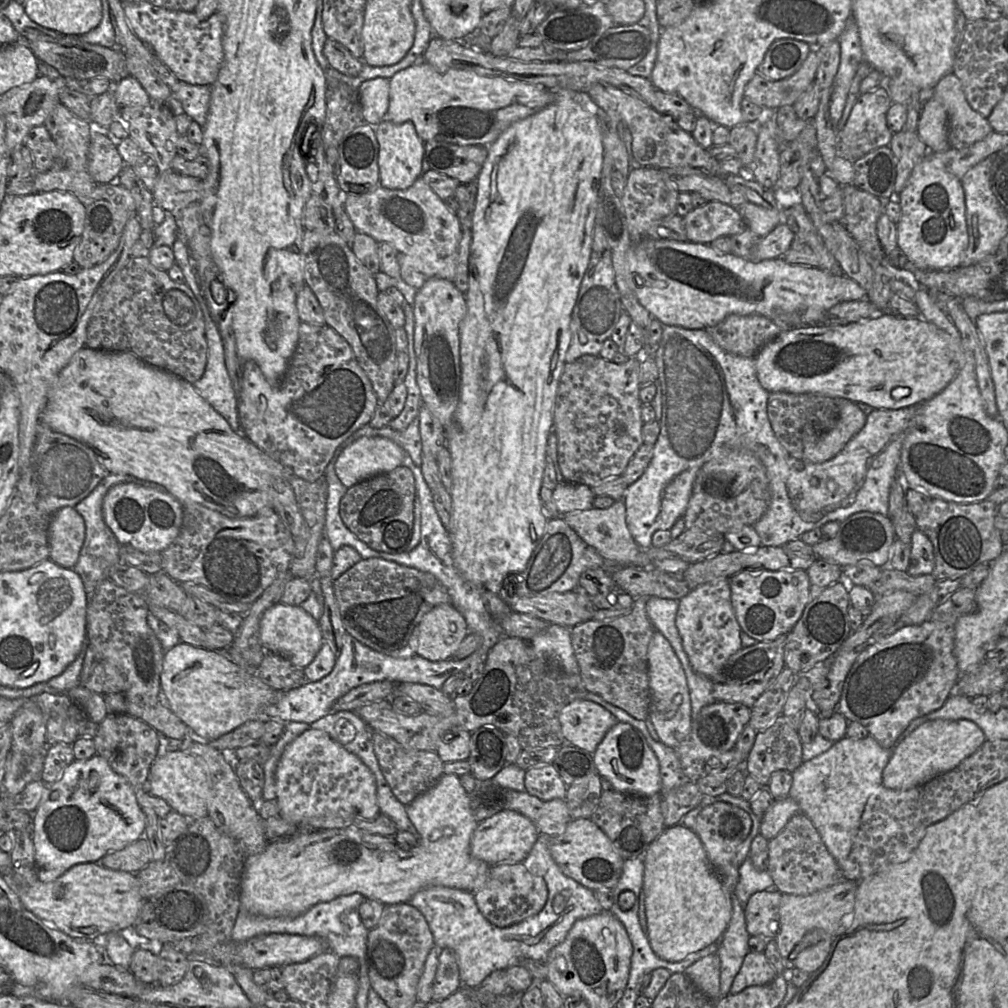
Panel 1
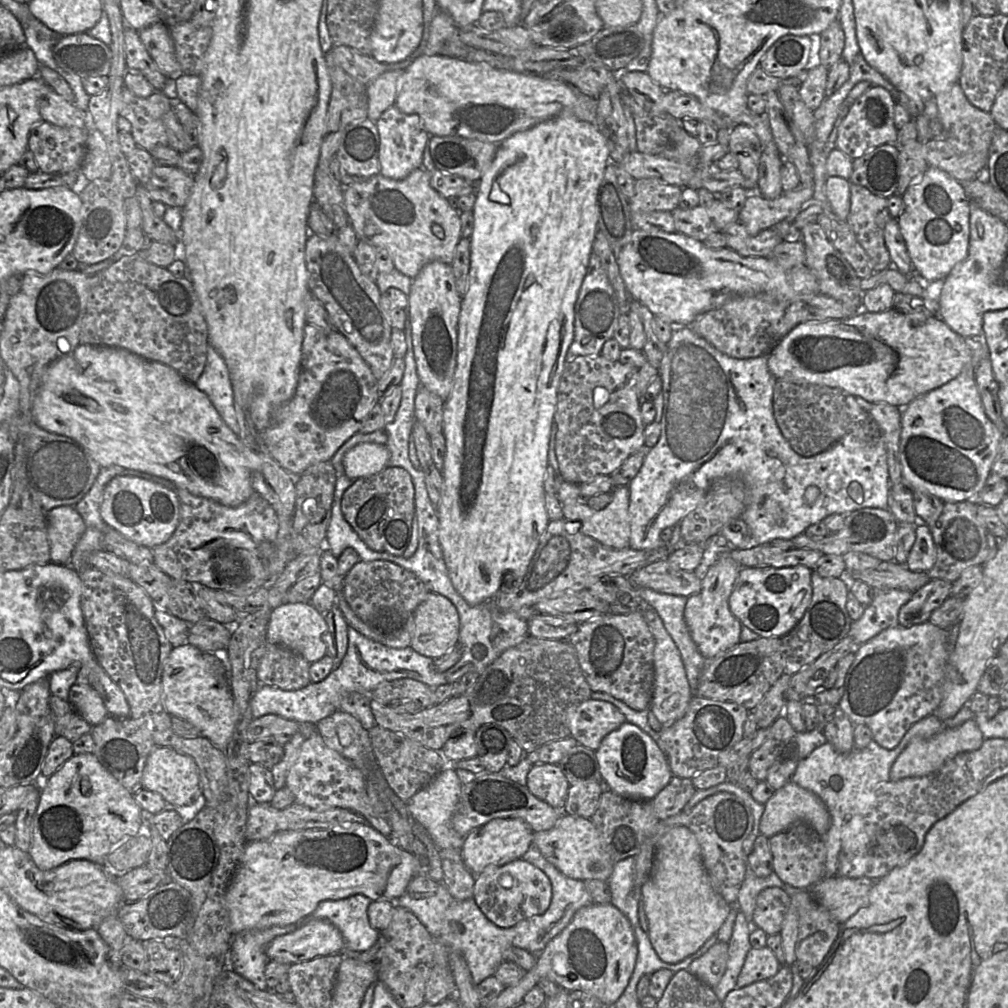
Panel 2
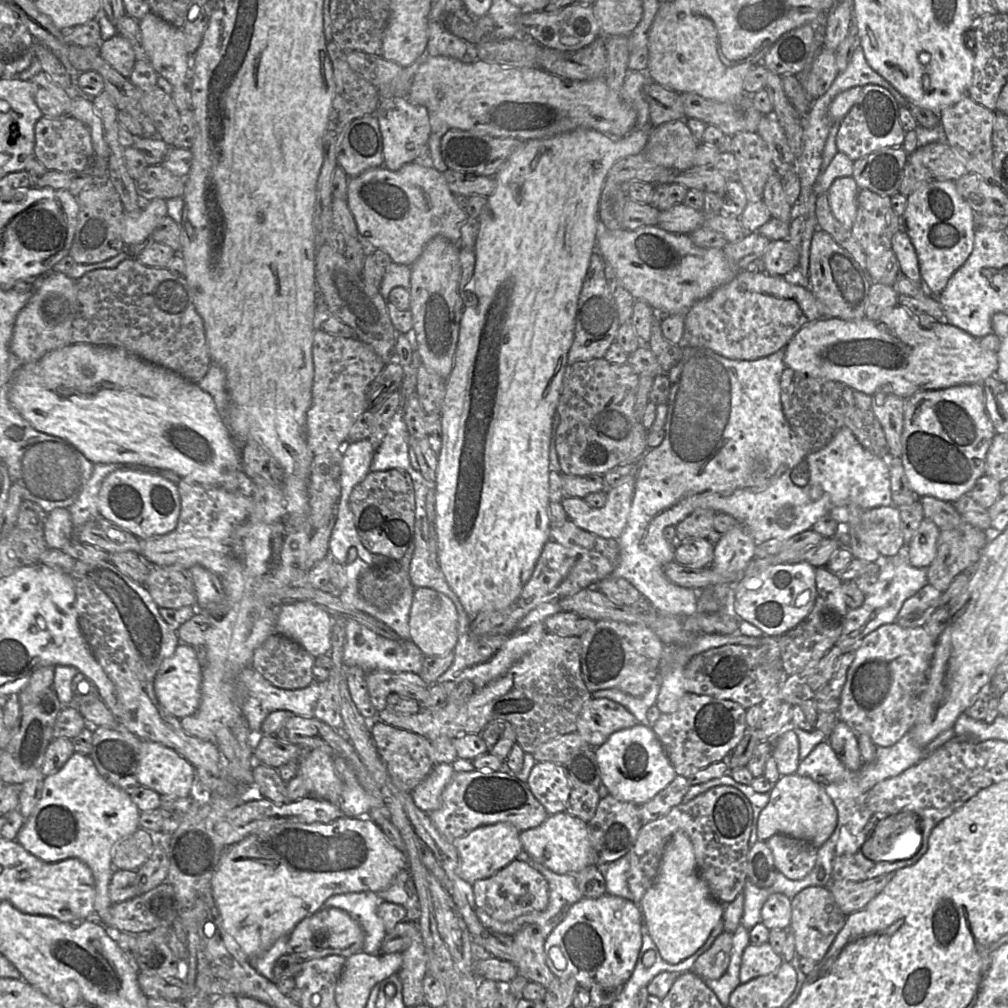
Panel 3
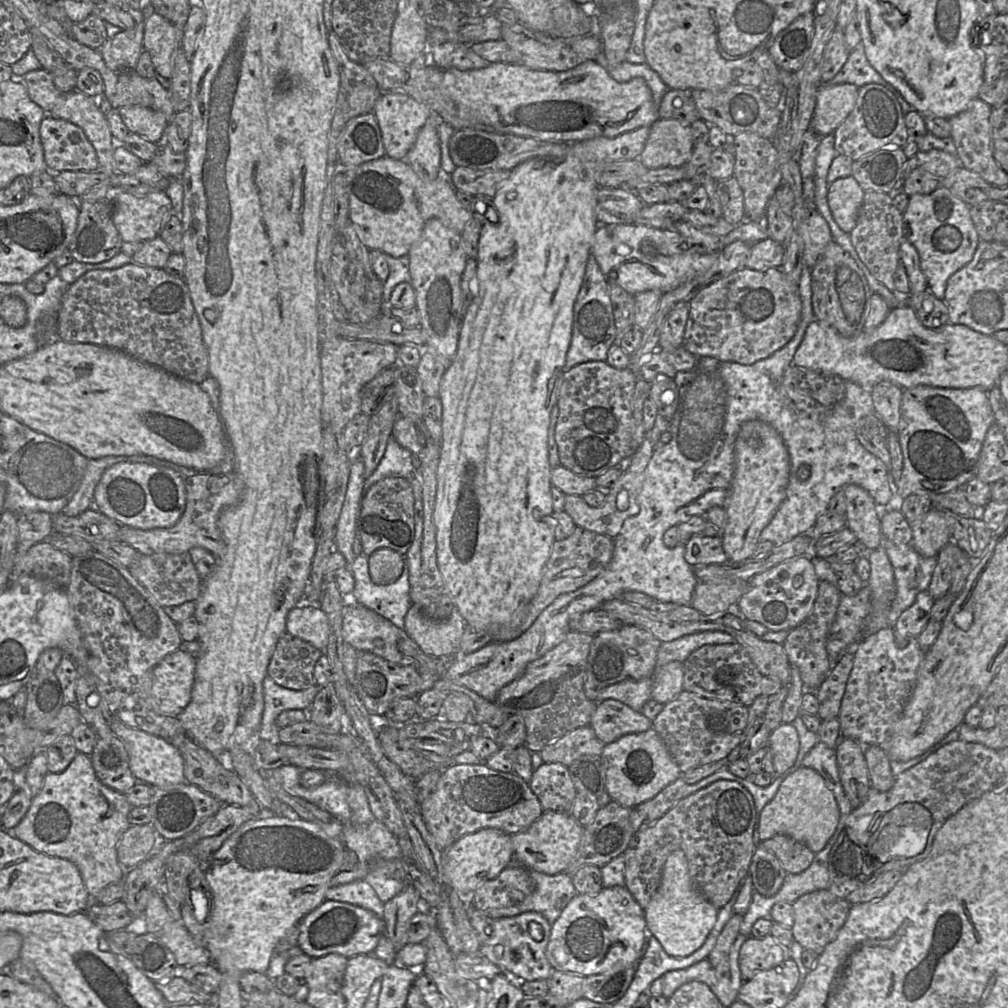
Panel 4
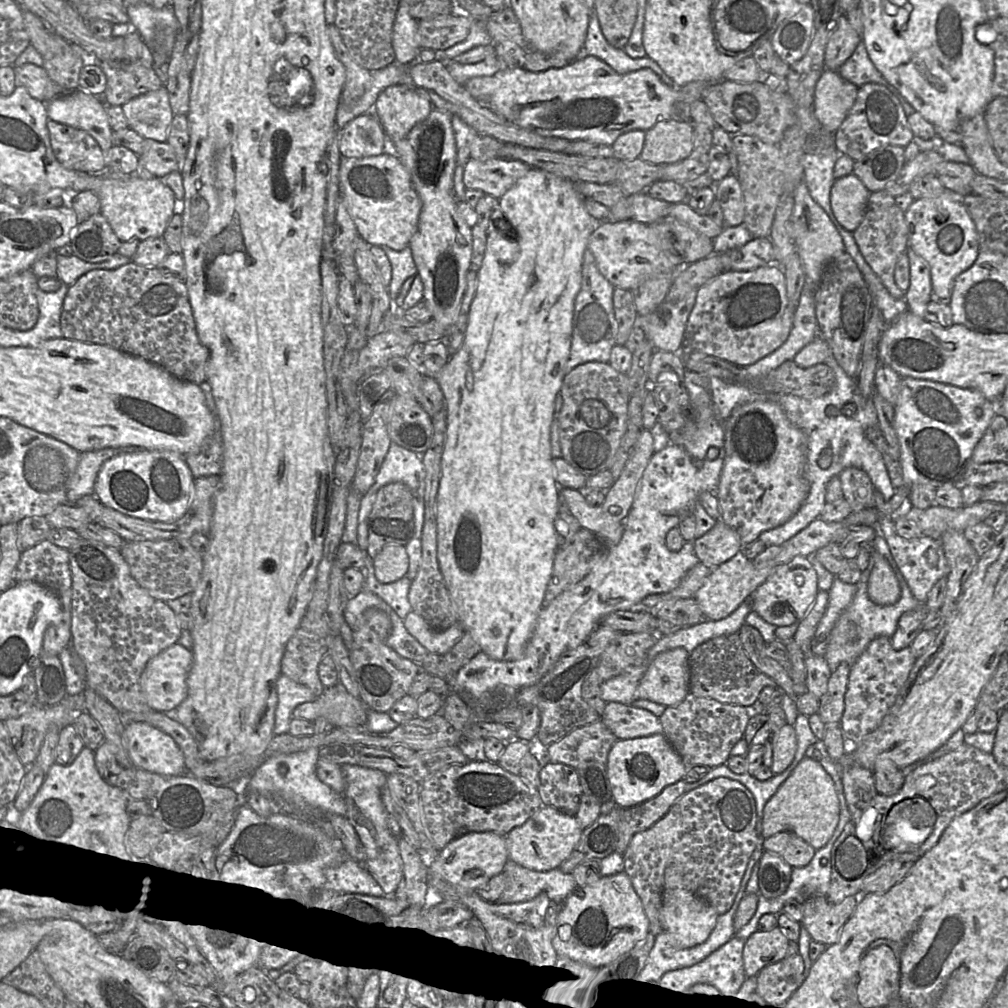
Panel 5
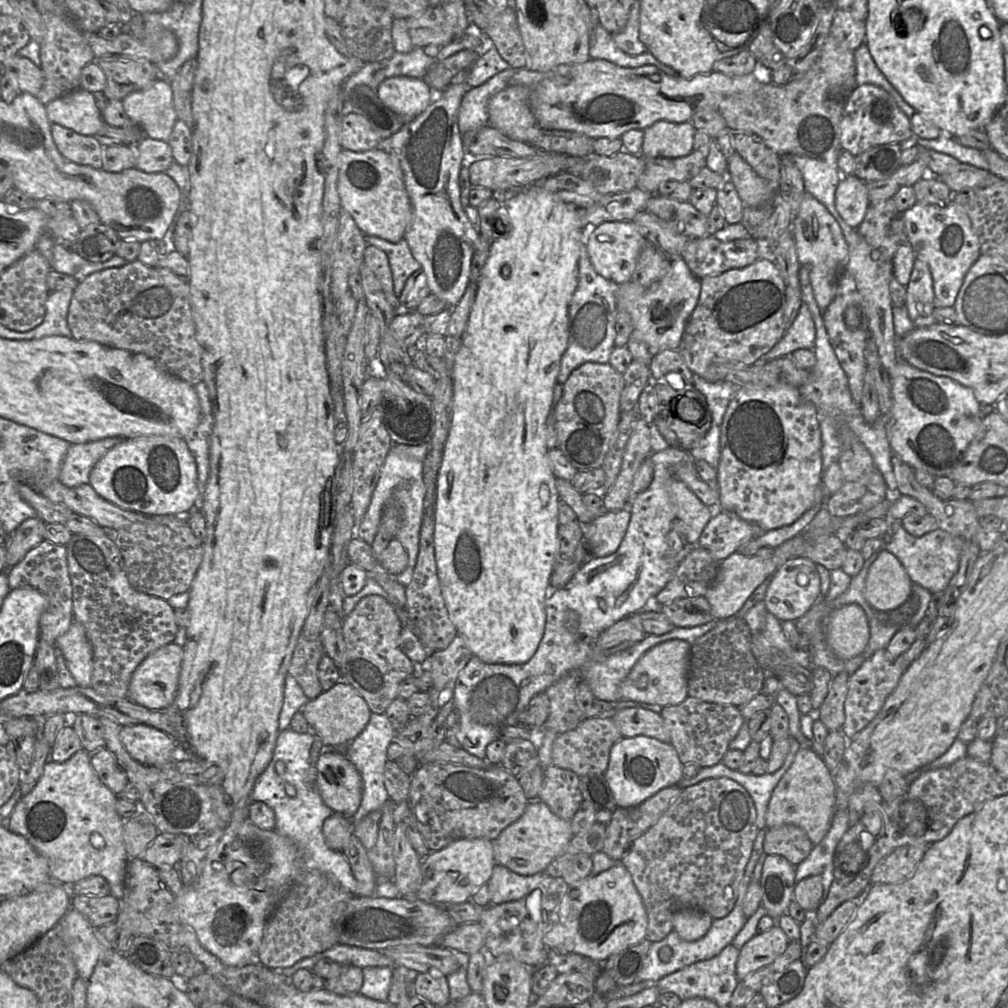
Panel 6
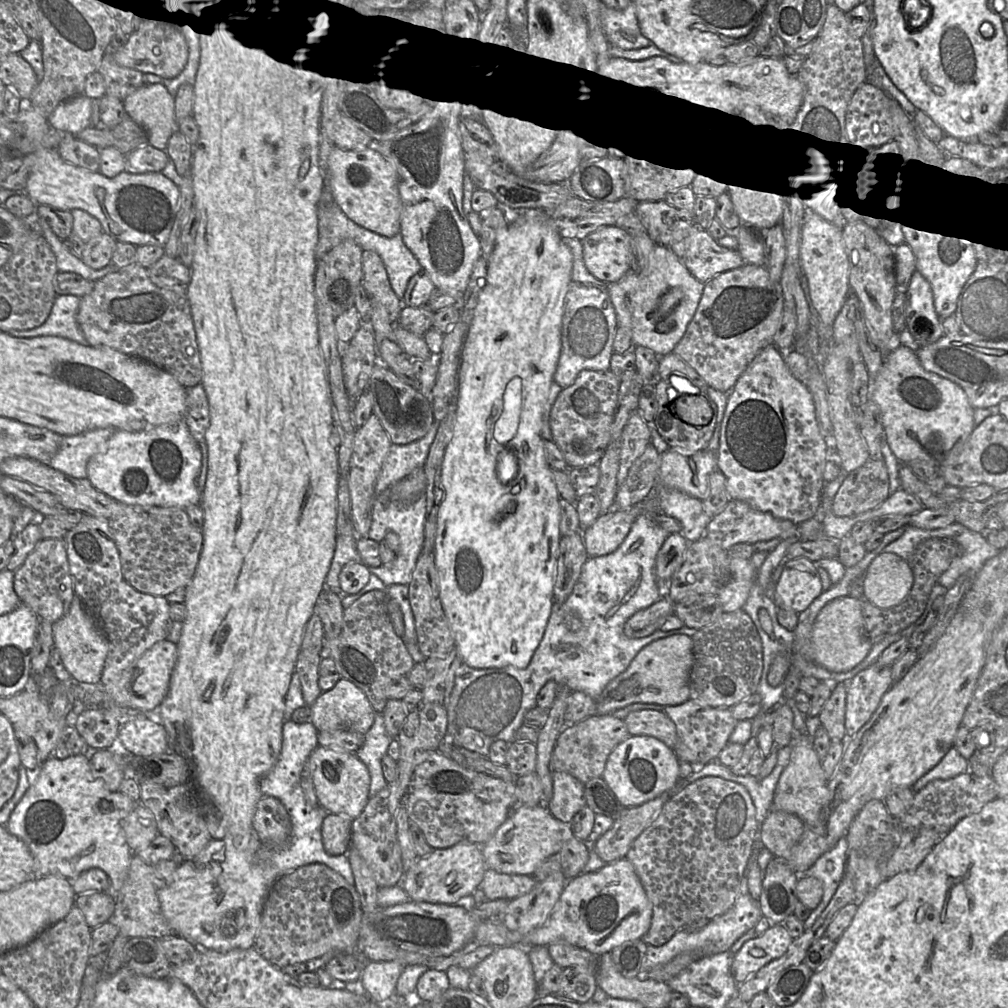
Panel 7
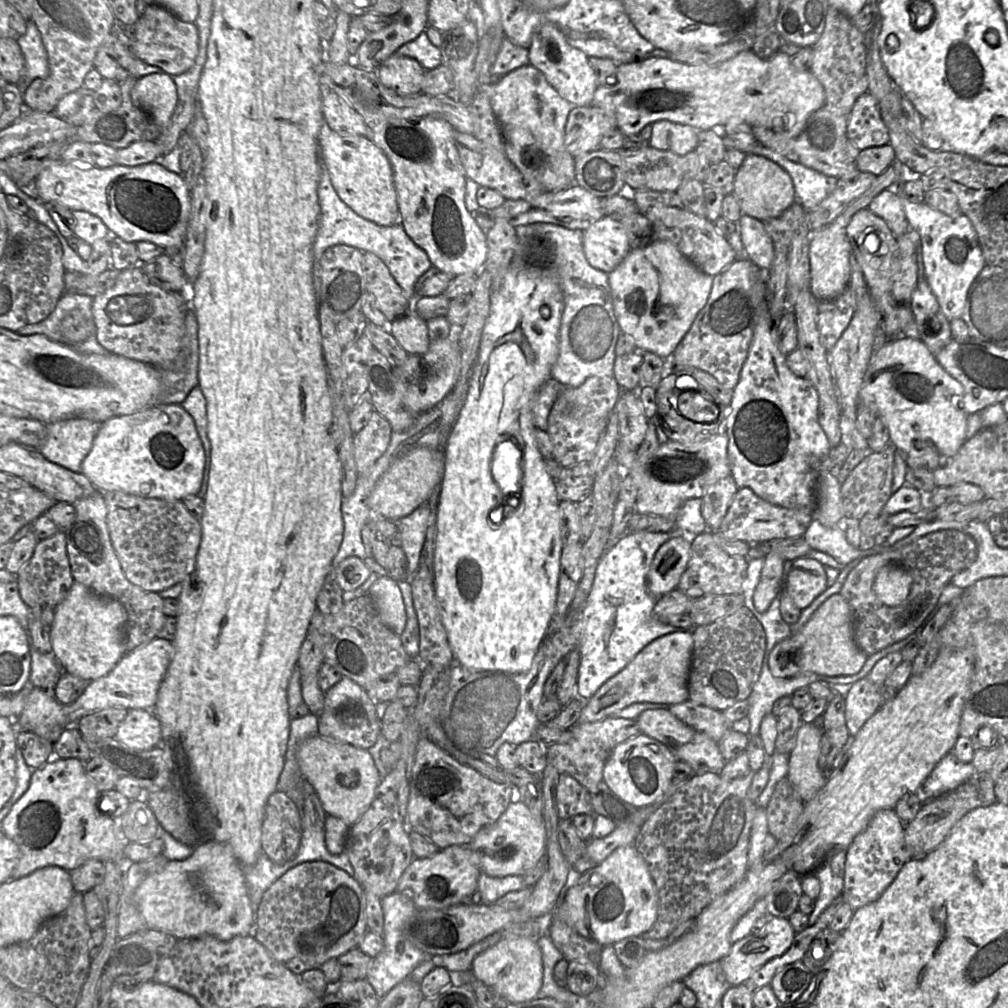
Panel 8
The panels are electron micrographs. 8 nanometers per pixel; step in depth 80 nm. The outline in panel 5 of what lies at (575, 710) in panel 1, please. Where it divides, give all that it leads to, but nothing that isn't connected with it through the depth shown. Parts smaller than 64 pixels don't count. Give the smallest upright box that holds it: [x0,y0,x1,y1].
[600,703,663,740]

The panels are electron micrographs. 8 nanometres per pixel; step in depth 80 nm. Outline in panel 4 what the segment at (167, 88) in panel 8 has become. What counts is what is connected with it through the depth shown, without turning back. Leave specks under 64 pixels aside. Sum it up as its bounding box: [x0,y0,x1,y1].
[117,106,170,143]

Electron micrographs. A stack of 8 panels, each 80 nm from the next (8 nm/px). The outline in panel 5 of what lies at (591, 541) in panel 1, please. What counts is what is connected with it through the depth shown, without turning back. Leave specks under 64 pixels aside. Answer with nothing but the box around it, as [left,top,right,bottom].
[560,429,654,533]

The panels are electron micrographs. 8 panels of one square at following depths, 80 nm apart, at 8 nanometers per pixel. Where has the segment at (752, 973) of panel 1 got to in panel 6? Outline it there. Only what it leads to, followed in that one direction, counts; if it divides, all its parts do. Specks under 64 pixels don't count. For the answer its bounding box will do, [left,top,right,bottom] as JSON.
[736,925,790,981]

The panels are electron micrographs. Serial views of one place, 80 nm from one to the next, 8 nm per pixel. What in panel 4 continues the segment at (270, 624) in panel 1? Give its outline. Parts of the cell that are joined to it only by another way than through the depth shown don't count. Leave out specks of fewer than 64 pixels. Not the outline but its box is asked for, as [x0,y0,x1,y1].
[286,599,329,653]

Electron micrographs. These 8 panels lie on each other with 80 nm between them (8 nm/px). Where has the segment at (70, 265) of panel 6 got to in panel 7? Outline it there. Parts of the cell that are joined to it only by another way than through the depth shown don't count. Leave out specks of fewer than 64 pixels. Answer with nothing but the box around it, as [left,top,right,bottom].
[39,219,120,281]

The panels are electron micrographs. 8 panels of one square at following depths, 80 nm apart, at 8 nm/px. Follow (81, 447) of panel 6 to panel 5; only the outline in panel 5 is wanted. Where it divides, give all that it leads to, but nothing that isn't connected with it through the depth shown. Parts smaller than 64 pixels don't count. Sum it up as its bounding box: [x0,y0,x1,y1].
[67,447,137,504]

